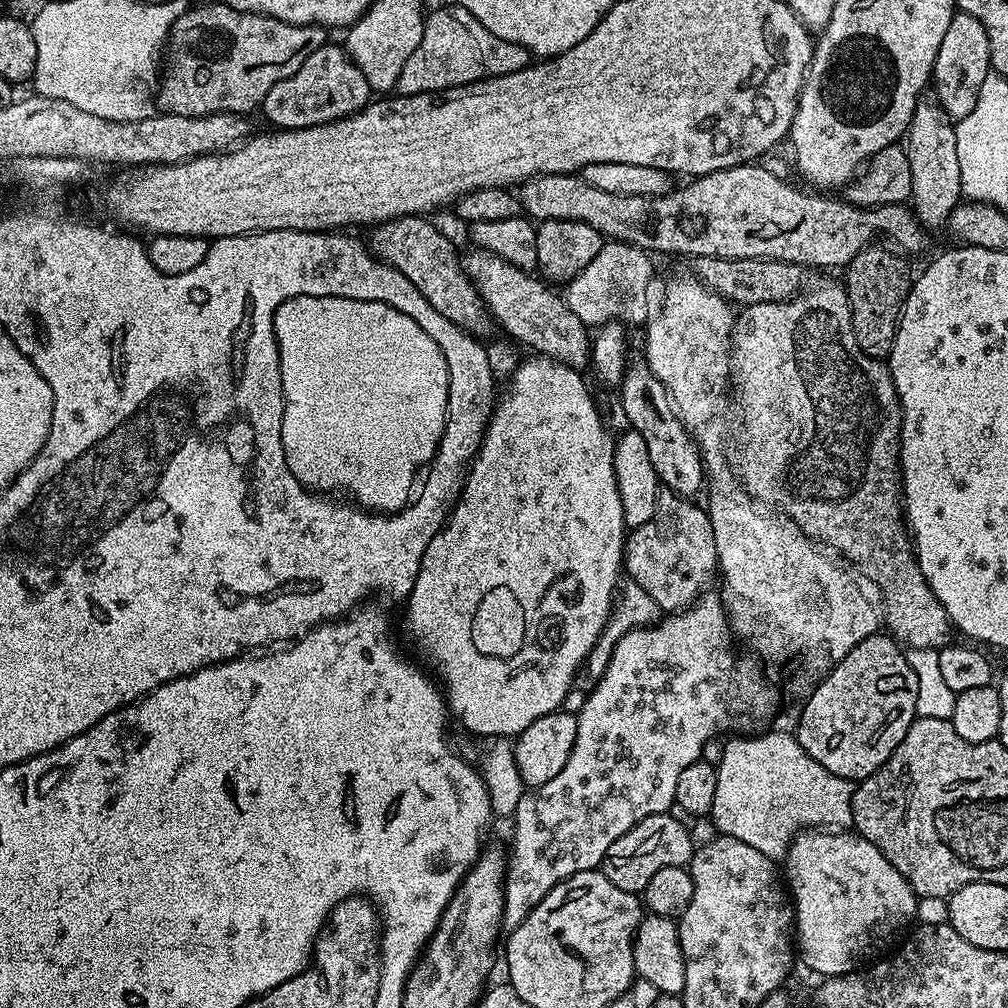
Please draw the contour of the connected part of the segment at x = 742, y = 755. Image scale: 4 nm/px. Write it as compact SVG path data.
M791 731L768 732L757 740L728 738L723 741L724 749L720 763L716 765L718 782L714 793L714 806L710 821L721 836L738 838L746 846L754 846L773 862L783 861L793 838L805 830L844 830L852 822L853 781L838 774L830 774L826 766L814 762L796 740Z

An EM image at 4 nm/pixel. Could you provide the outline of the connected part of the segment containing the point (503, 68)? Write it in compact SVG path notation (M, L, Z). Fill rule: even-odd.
M453 3L449 8L436 8L424 17L422 42L410 54L402 74L398 74L395 91L402 96L445 92L447 88L461 88L463 84L473 84L486 78L498 78L502 74L514 74L527 68L530 54L506 38L498 38L462 6Z

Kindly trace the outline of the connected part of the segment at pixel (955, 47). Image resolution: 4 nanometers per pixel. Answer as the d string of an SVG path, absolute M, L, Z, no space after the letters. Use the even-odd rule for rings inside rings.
M957 11L950 22L950 30L946 30L946 38L942 38L942 46L938 46L938 58L932 67L935 99L949 117L959 118L974 110L974 102L978 102L982 82L990 75L991 66L990 42L986 30L982 30L982 22L969 12Z

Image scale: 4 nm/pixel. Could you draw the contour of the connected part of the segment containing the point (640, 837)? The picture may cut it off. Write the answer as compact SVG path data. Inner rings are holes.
M659 812L653 816L642 818L633 828L626 830L610 850L606 850L602 871L618 890L643 893L646 882L658 874L658 870L666 870L666 866L679 868L691 865L694 843L683 819L675 820L668 812Z

